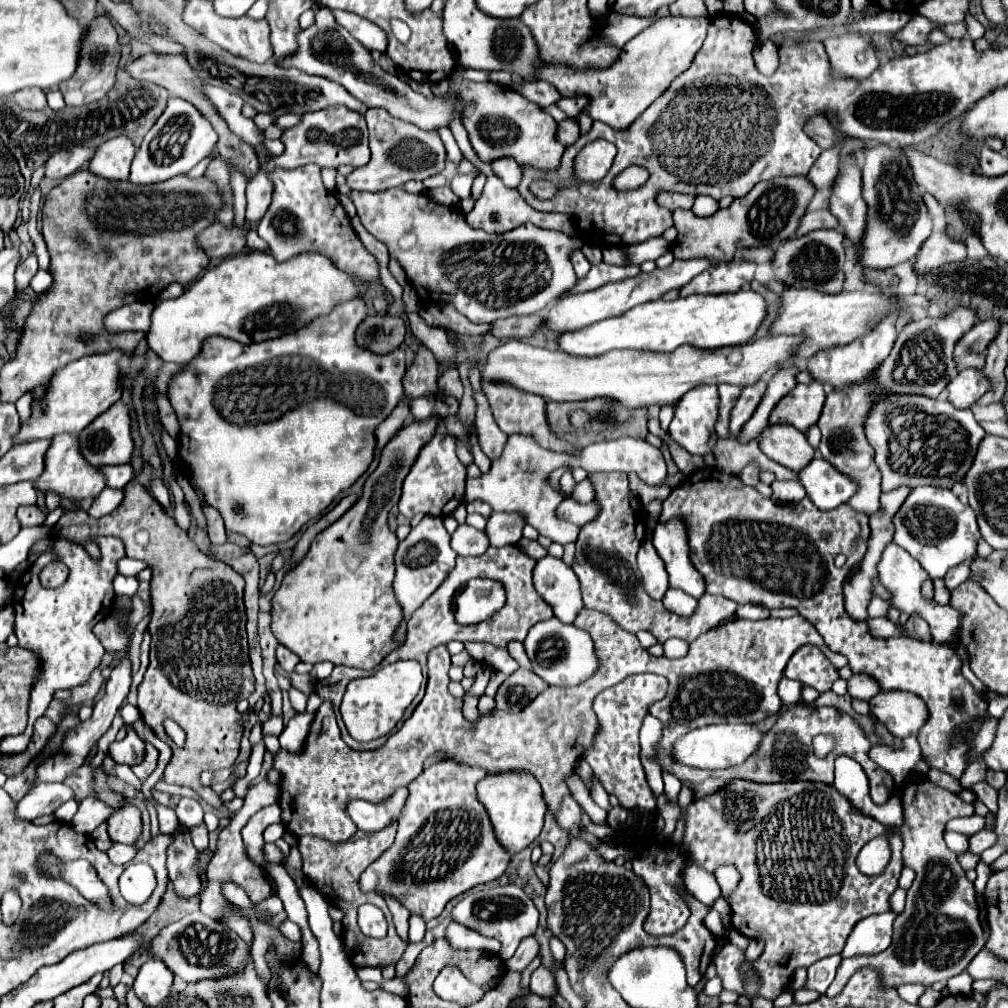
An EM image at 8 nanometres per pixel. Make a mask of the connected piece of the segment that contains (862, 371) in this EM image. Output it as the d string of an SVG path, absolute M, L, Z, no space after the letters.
M886 316L884 320L874 324L872 332L864 334L862 338L856 338L856 340L842 344L842 346L832 346L832 348L820 350L818 354L814 354L808 360L808 372L812 374L814 380L832 382L834 388L844 388L850 382L858 382L858 380L870 376L872 370L880 364L880 360L884 360L888 356L888 352L892 350L892 344L896 340L894 322L896 322L896 316Z

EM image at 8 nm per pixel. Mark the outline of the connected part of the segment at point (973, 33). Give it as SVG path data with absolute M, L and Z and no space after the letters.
M966 14L966 22L968 22L968 36L970 36L972 40L978 40L978 38L982 38L982 36L984 36L986 28L984 28L984 26L974 18L974 16Z

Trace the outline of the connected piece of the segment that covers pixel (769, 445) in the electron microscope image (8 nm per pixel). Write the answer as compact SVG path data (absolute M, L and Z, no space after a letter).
M788 424L768 426L762 432L760 450L770 460L790 468L792 472L800 472L816 456L816 448L808 444L804 432Z

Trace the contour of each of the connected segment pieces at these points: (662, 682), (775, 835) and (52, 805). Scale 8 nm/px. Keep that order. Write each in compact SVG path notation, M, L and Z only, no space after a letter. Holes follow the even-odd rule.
M655 674L631 675L622 682L600 692L594 700L594 712L600 720L600 732L596 742L584 754L584 760L590 764L594 776L604 786L604 790L620 800L622 808L634 810L654 810L656 800L646 784L644 768L640 764L640 742L638 732L642 728L642 720L648 714L650 704L661 700L667 694L668 681Z
M734 780L732 784L724 786L716 794L692 802L686 812L686 832L680 846L660 844L654 840L646 840L646 844L654 846L632 846L638 850L634 858L634 872L648 884L650 888L650 914L644 920L644 930L650 936L664 936L674 934L688 922L688 906L678 894L682 888L682 872L688 862L688 856L692 856L702 868L714 872L720 864L734 864L738 872L742 874L742 880L736 888L736 892L728 898L728 904L732 908L732 924L738 932L742 932L748 938L760 938L764 942L764 952L758 960L748 962L744 958L744 952L736 946L724 946L714 956L714 966L724 982L724 990L734 990L738 994L744 994L742 978L738 968L756 972L760 976L760 992L758 996L764 996L768 1000L776 998L790 982L792 972L796 968L808 968L820 958L840 954L848 934L856 926L858 920L880 914L890 910L890 896L898 888L898 878L902 870L902 838L900 834L892 832L888 826L880 824L872 816L866 816L858 808L852 806L846 796L842 796L834 786L822 784L822 782L778 782L778 784L752 784L746 780ZM888 834L888 842L892 848L892 860L886 868L886 874L880 876L862 876L858 872L854 860L860 852L860 848L876 838Z
M36 784L18 804L14 810L16 820L32 822L38 816L54 814L56 808L70 800L74 792L66 784Z

